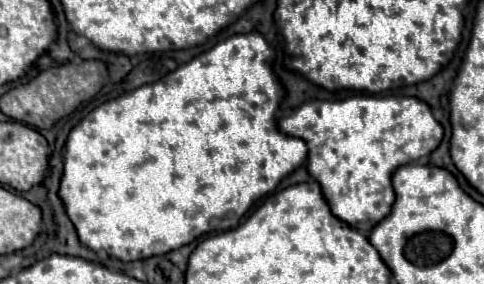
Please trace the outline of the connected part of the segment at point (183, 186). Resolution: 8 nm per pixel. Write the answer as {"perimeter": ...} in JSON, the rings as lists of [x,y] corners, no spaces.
{"perimeter":[[[247,33],[247,35],[233,35],[221,43],[217,43],[213,49],[197,55],[189,63],[177,67],[175,71],[167,73],[163,81],[155,81],[149,85],[141,85],[131,93],[125,93],[117,99],[111,99],[97,109],[93,109],[87,117],[83,117],[69,133],[69,139],[65,143],[65,153],[63,153],[63,175],[59,183],[59,199],[65,205],[67,217],[75,225],[79,241],[93,249],[93,251],[107,251],[109,257],[119,259],[119,261],[137,261],[137,259],[147,259],[153,255],[163,255],[173,249],[179,249],[197,237],[205,233],[215,233],[217,225],[219,231],[227,231],[239,225],[241,217],[247,213],[247,209],[271,193],[277,183],[289,175],[293,169],[297,169],[305,157],[307,157],[307,147],[301,139],[297,137],[287,137],[277,131],[275,125],[275,111],[279,107],[279,101],[283,97],[281,83],[273,75],[273,61],[275,61],[275,51],[267,45],[267,41],[259,33]]]}

